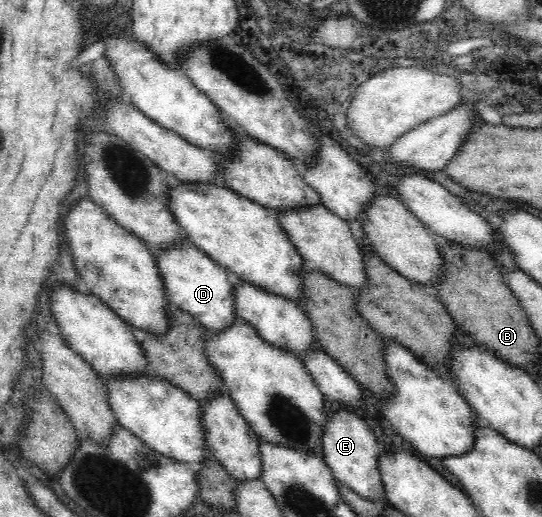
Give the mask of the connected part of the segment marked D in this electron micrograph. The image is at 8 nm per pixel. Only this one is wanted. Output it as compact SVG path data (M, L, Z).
M190 242L185 246L173 245L165 252L158 252L155 257L166 298L171 305L188 312L210 332L223 332L239 319L234 304L234 280L225 267L215 264Z

